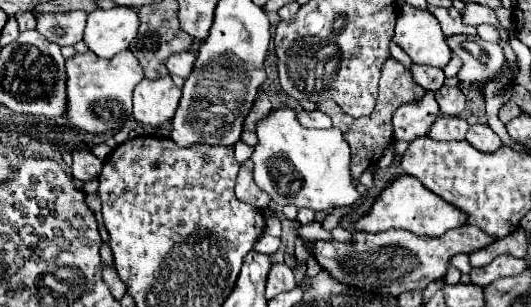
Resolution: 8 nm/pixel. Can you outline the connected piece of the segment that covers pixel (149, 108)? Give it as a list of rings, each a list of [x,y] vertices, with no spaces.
[[[171,76],[157,80],[143,78],[133,90],[133,116],[137,122],[161,126],[173,118],[179,98],[181,90],[173,84]]]

